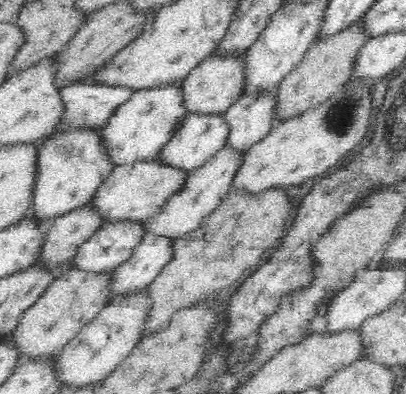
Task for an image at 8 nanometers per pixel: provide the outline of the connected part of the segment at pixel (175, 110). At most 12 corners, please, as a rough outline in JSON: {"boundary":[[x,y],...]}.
{"boundary":[[178,84],[133,92],[98,130],[118,166],[156,159],[188,114]]}

